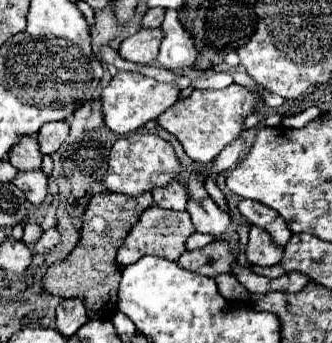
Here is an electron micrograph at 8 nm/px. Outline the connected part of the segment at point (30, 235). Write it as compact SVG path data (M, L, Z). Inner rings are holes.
M26 223L26 225L24 225L24 237L22 237L22 241L24 241L28 247L32 247L32 243L34 243L40 235L42 235L40 225L36 225L36 223Z

